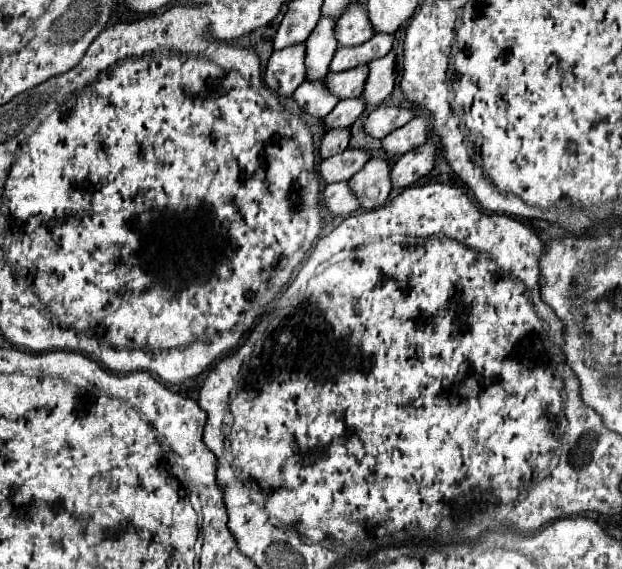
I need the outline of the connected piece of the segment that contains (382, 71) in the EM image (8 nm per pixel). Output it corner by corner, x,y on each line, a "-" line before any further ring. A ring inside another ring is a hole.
391,50
383,58
377,58
375,62
369,64
369,78
367,78
367,84
363,90
363,98
367,104
371,104
371,106
381,104
393,92
395,78
397,78
395,58
397,56

